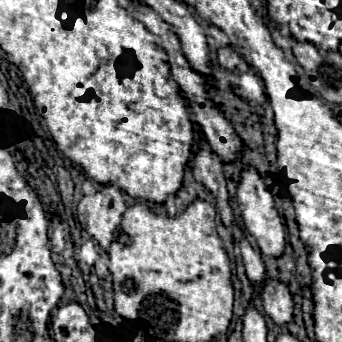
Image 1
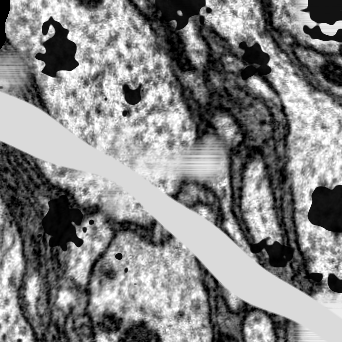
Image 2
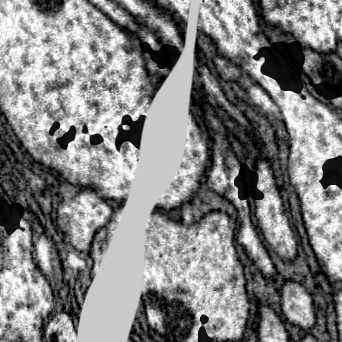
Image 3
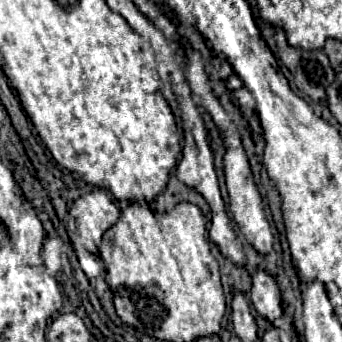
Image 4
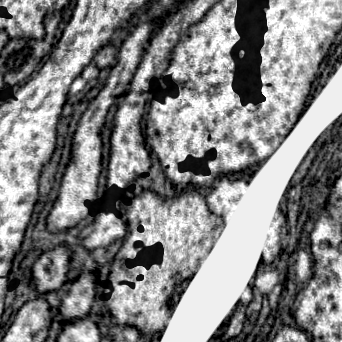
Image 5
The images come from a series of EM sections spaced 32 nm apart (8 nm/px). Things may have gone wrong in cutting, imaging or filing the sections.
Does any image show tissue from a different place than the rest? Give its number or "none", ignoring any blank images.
none

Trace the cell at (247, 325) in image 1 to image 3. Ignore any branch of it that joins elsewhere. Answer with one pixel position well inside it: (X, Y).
(272, 333)

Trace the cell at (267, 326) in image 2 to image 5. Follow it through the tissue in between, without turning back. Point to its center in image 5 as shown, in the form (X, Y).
(49, 269)

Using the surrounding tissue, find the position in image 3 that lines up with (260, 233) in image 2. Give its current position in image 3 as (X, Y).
(275, 237)

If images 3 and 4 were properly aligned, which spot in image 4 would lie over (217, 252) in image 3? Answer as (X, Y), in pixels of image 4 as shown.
(191, 246)

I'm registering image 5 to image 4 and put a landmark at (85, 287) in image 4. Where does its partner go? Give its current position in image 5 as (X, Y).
(274, 300)

